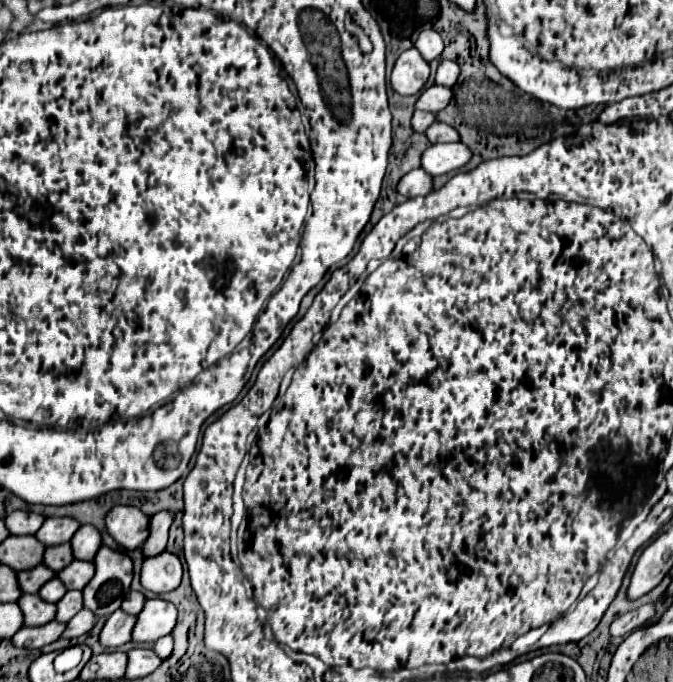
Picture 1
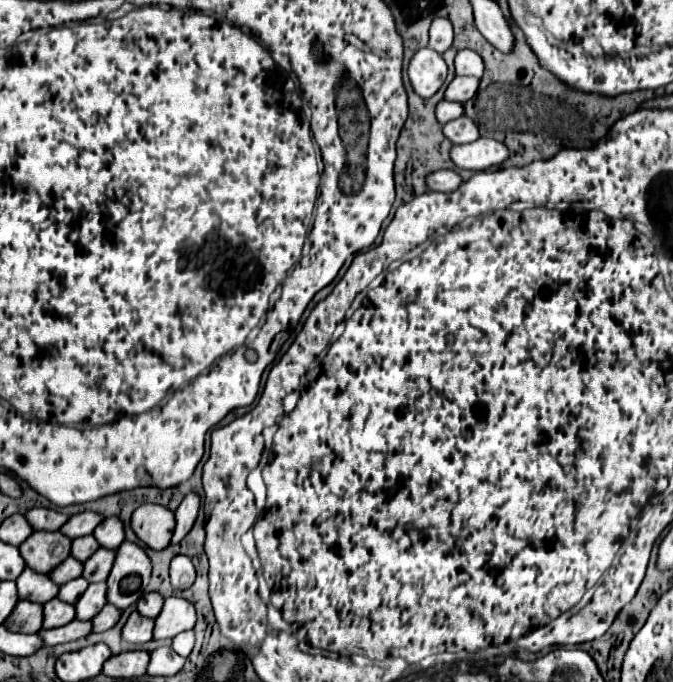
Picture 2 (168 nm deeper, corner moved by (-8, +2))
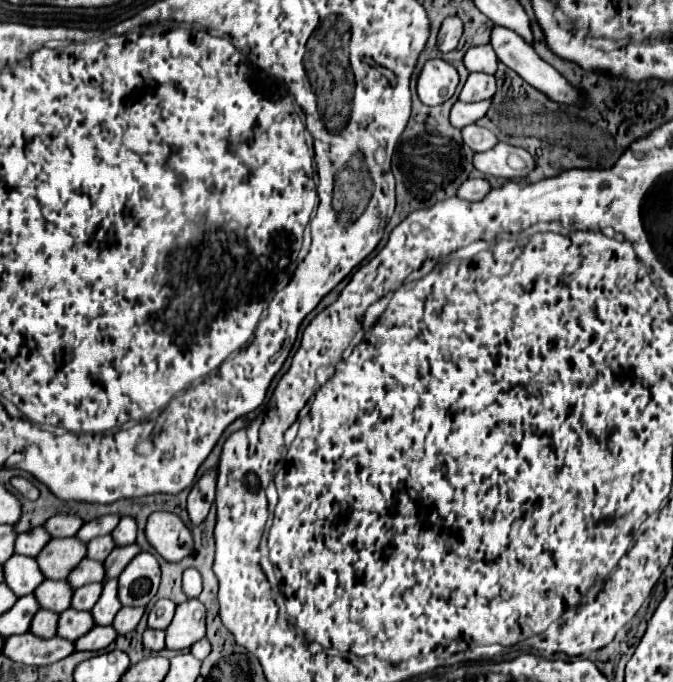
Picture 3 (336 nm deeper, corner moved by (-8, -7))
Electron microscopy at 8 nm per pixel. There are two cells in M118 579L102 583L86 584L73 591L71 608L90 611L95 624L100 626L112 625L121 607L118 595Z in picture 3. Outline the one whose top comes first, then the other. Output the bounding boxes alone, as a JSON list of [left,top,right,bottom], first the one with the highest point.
[[90,579,122,626],[71,583,103,611]]

